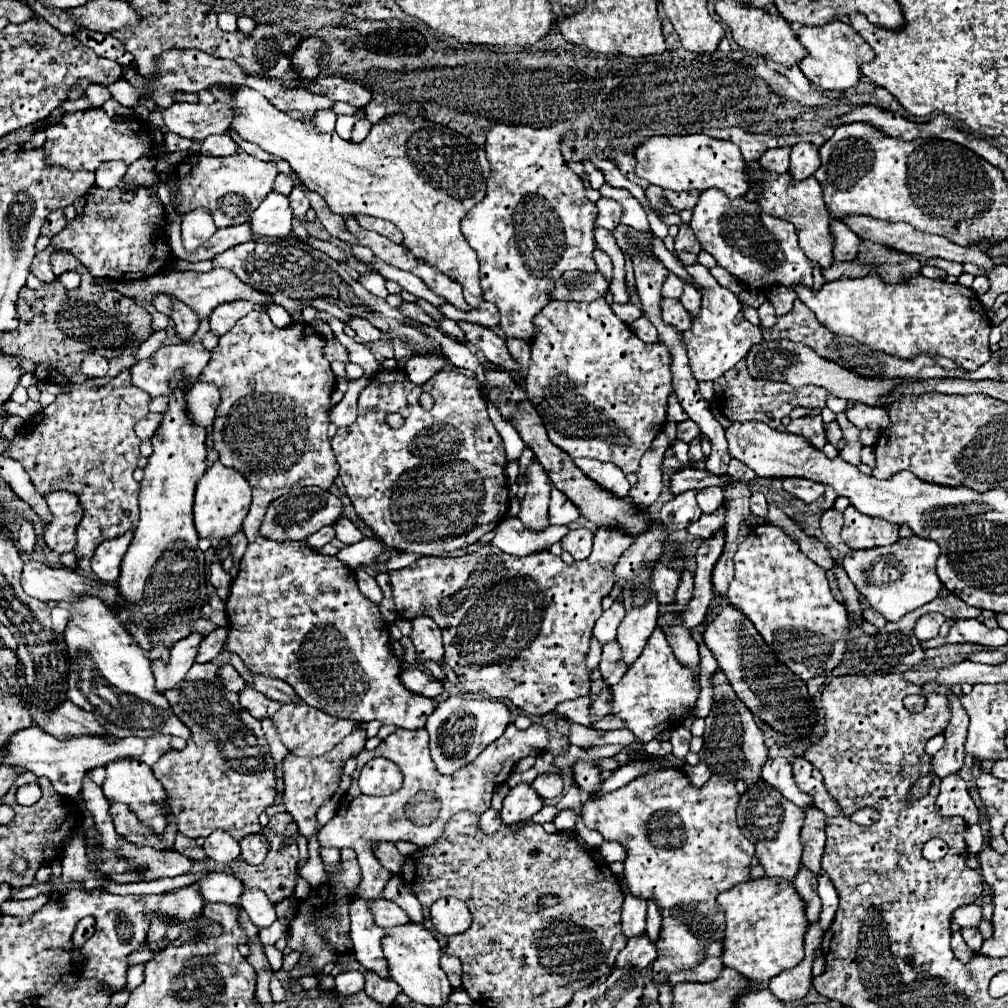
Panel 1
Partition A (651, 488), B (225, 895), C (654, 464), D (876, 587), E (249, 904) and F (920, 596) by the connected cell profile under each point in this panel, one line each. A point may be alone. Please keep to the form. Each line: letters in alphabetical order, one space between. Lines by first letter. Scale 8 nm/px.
A C
B
D F
E

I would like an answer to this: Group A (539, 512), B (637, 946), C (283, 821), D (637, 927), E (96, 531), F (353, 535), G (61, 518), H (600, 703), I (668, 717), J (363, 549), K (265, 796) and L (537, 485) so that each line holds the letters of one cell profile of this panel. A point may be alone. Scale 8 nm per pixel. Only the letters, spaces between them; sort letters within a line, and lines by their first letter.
A L
B
C
D
E
F
G
H
I
J
K

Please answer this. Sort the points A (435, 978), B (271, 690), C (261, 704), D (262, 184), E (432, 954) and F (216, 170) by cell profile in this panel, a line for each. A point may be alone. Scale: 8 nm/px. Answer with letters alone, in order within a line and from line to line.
A E
B
C
D F

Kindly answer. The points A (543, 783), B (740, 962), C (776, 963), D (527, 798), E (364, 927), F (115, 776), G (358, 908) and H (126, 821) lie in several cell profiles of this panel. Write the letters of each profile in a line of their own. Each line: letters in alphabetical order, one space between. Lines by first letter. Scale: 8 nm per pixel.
A
B C
D
E G
F
H

